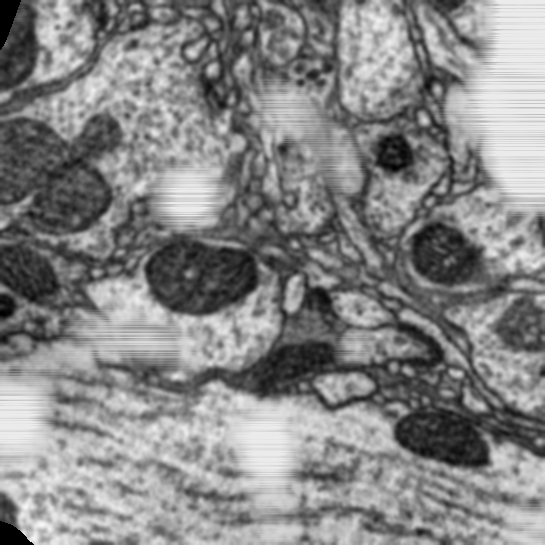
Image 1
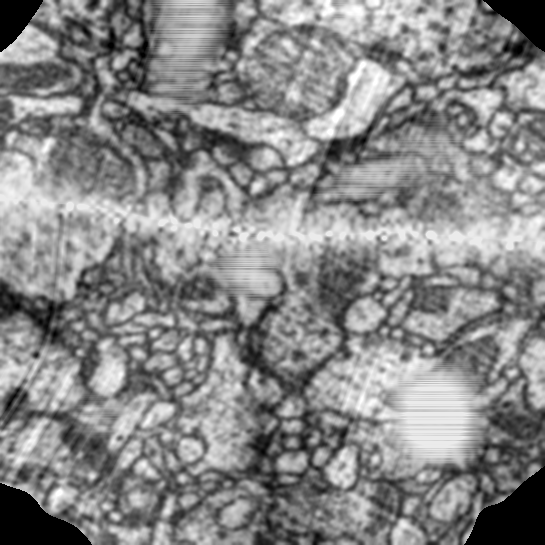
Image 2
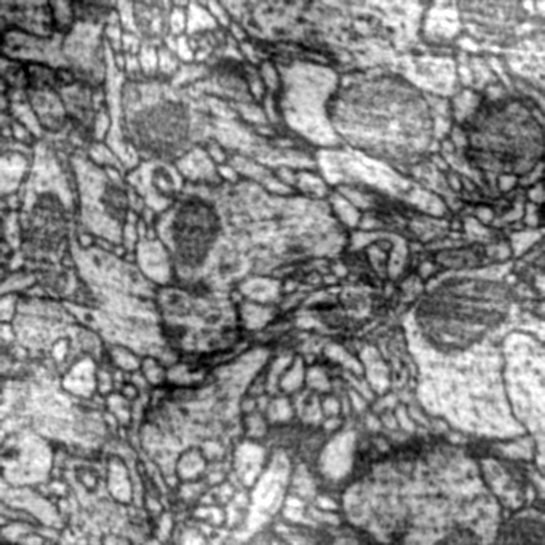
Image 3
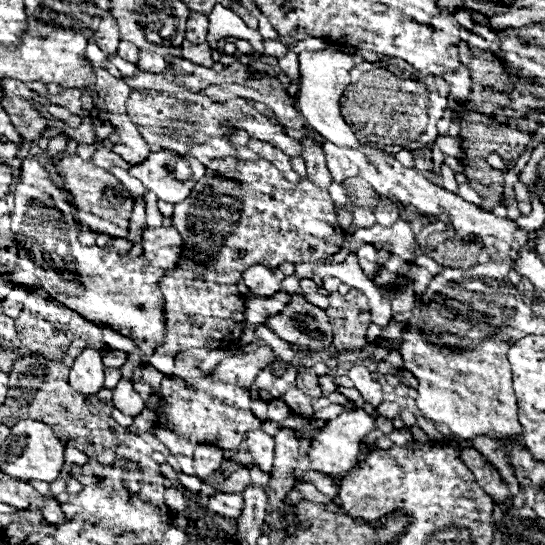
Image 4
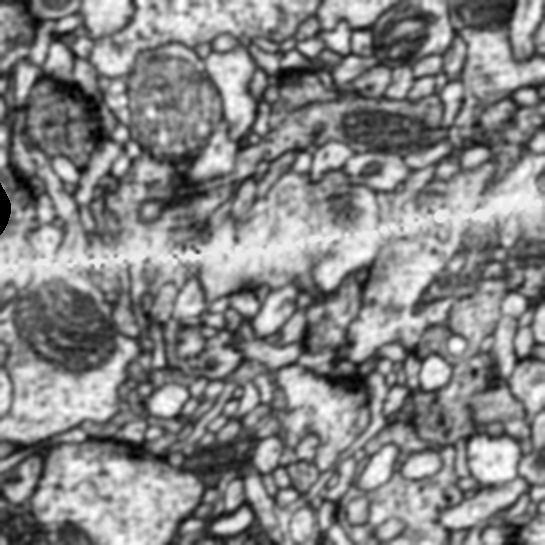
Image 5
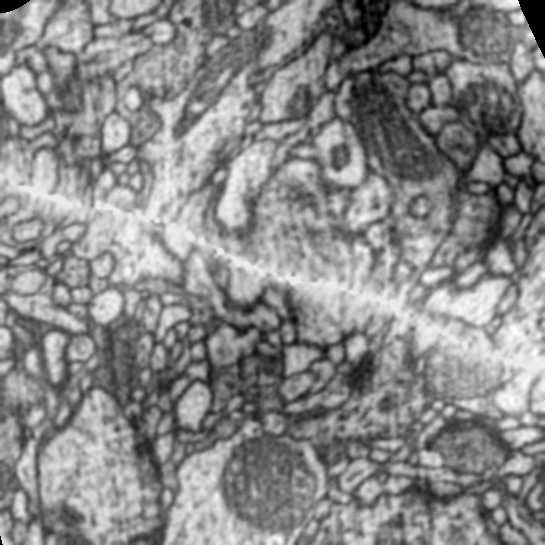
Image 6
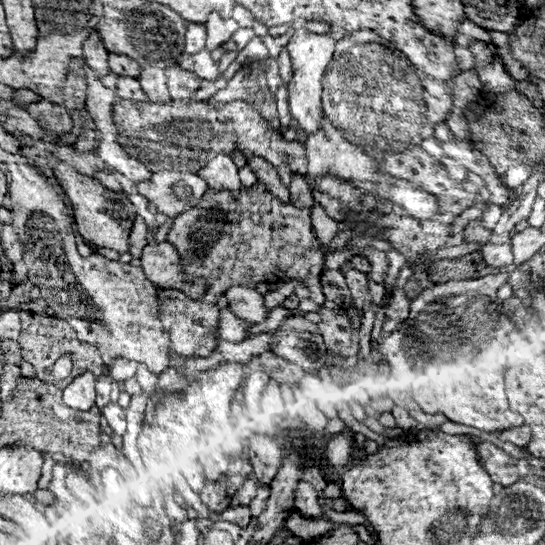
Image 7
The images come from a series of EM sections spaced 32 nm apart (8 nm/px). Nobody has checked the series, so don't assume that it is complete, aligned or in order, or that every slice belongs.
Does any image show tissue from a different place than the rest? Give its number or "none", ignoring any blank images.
1

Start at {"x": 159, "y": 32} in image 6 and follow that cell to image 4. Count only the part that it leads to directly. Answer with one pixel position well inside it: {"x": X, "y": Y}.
{"x": 12, "y": 306}

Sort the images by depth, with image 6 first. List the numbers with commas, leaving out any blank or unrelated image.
6, 5, 7, 3, 2, 4

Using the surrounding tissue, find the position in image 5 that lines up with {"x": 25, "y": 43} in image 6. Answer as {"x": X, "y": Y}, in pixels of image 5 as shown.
{"x": 534, "y": 438}

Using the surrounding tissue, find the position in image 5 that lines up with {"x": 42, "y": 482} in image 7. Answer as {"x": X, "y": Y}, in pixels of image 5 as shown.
{"x": 464, "y": 469}

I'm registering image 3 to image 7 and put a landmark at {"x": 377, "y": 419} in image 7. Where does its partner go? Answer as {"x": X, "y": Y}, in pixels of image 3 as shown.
{"x": 379, "y": 419}

